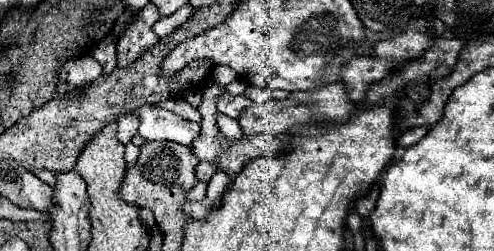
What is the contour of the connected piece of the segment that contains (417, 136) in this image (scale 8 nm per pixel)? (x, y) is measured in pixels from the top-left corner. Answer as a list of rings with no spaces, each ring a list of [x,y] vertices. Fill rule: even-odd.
[[[415,126],[415,128],[411,128],[411,130],[407,130],[407,132],[403,132],[403,134],[399,134],[399,138],[397,138],[397,144],[401,146],[401,148],[409,148],[414,144],[417,144],[425,134],[427,134],[427,126],[423,128],[423,126]]]

